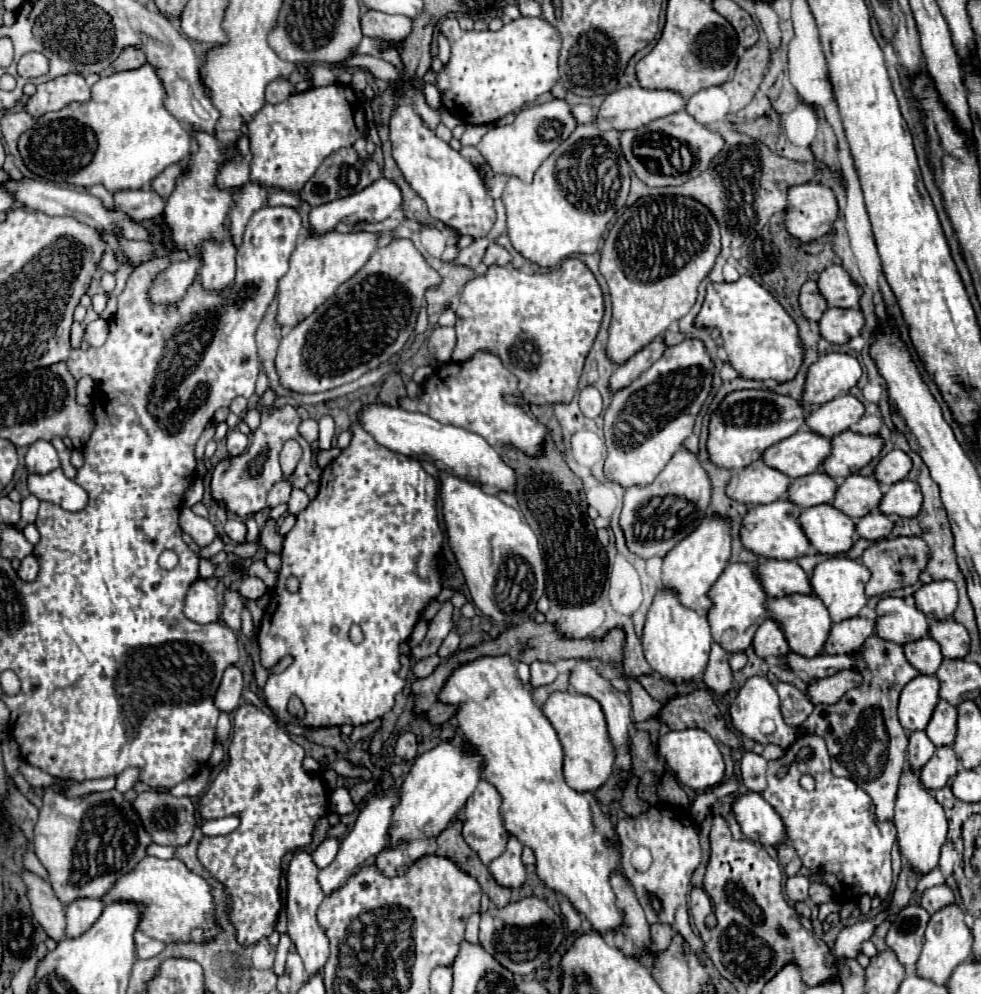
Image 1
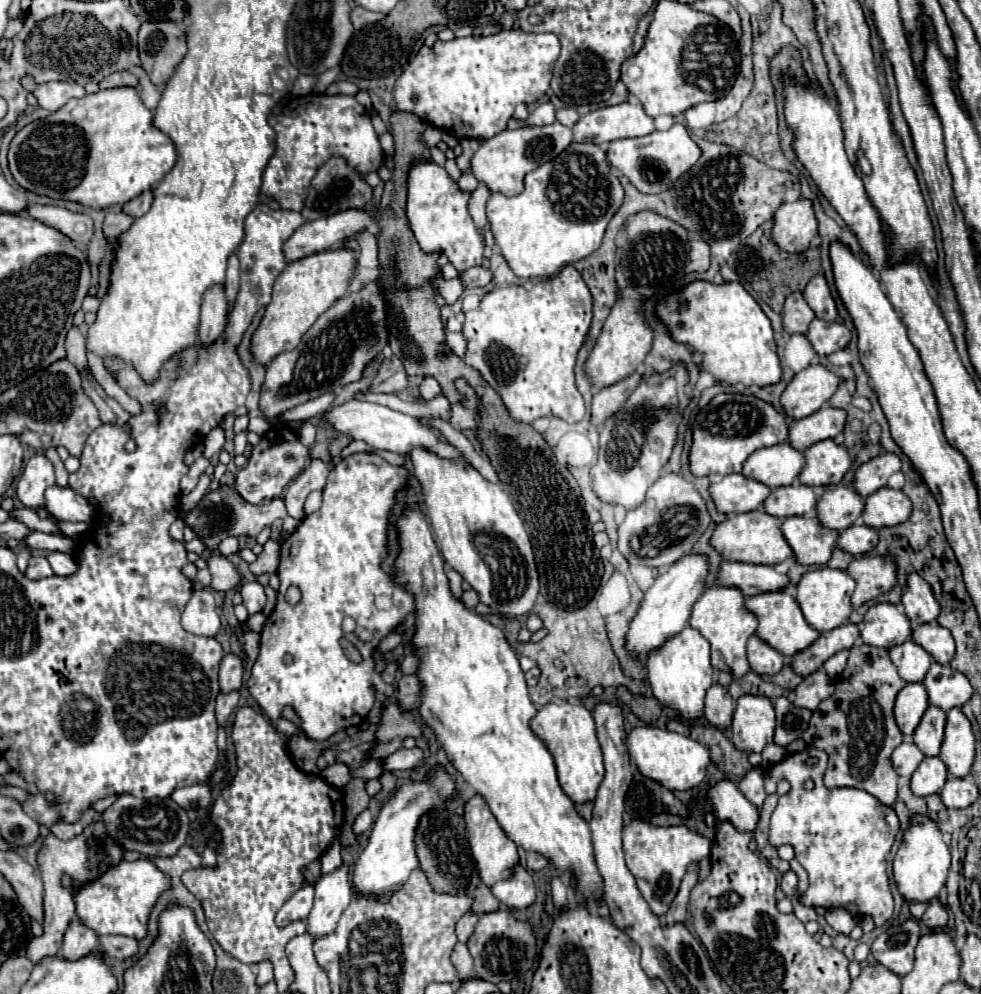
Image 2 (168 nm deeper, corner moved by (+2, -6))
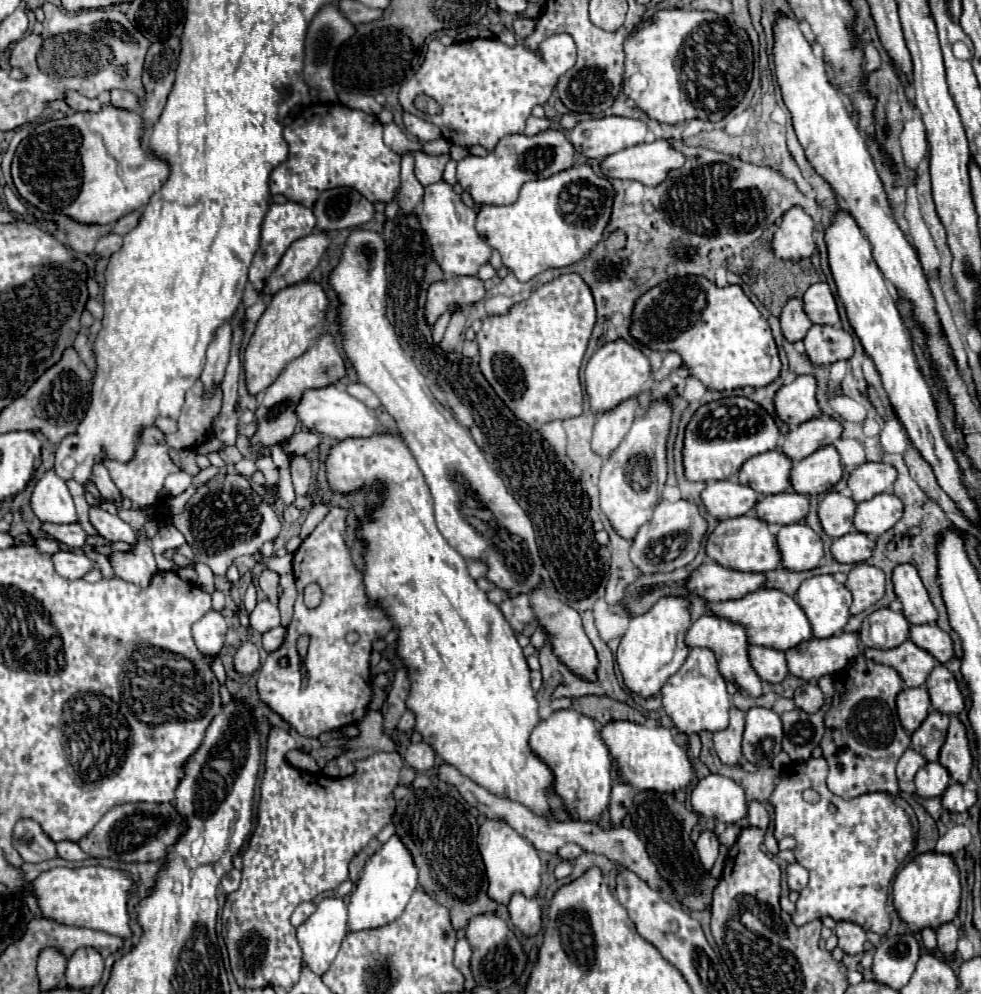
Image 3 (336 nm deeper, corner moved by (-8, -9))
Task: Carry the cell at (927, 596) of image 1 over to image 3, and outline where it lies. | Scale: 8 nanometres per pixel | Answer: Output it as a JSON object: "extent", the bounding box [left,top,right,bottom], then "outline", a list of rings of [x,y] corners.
{"extent":[892,565,938,625],"outline":[[[896,565],[892,571],[892,583],[896,599],[902,603],[902,615],[912,625],[922,623],[934,623],[938,619],[938,613],[918,577],[918,571],[914,565]]]}

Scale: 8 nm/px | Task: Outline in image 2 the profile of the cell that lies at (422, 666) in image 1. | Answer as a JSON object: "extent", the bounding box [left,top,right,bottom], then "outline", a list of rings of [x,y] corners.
{"extent":[398,674,422,708],"outline":[[[404,674],[398,680],[398,702],[402,708],[416,708],[422,696],[422,682],[416,674]]]}

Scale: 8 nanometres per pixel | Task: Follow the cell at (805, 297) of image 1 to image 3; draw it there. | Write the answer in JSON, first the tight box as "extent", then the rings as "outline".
{"extent":[780,299,812,343],"outline":[[[790,299],[784,305],[784,309],[780,313],[780,327],[782,327],[784,337],[790,343],[796,343],[796,341],[804,339],[804,335],[812,327],[812,323],[802,309],[802,299]]]}

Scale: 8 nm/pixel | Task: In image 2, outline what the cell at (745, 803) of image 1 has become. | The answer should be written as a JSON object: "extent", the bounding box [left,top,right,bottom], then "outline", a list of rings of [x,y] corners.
{"extent":[708,780,760,832],"outline":[[[730,780],[718,782],[716,786],[710,788],[708,792],[714,814],[720,820],[728,820],[734,824],[736,830],[740,832],[754,832],[760,820],[760,810],[744,798],[744,794],[738,790],[738,786]]]}

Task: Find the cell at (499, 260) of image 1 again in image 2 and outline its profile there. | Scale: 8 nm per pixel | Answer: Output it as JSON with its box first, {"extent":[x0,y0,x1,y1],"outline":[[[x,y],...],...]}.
{"extent":[462,266,492,288],"outline":[[[474,266],[462,274],[462,282],[464,282],[464,286],[470,286],[470,288],[486,286],[492,282],[492,270],[488,270],[484,266]]]}

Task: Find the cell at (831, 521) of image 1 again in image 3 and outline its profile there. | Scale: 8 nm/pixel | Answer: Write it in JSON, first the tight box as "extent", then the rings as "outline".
{"extent":[776,525,824,571],"outline":[[[782,525],[776,533],[778,551],[782,553],[780,565],[790,571],[806,571],[818,567],[824,557],[824,547],[820,537],[806,525]]]}

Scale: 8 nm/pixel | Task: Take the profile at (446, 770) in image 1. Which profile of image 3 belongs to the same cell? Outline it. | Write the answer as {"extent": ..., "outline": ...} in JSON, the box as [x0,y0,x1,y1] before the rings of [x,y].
{"extent":[348,835,418,931],"outline":[[[392,835],[378,853],[374,853],[364,867],[364,875],[356,885],[356,891],[350,895],[348,901],[348,931],[362,931],[362,929],[376,929],[382,925],[392,923],[404,913],[404,907],[418,887],[418,869],[414,861],[400,841],[398,835]]]}

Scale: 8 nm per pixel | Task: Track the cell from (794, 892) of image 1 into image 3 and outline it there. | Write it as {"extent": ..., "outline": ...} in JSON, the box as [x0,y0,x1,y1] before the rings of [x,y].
{"extent":[786,863,808,891],"outline":[[[790,863],[786,869],[786,879],[788,879],[788,887],[792,891],[800,891],[808,885],[808,873],[800,863]]]}

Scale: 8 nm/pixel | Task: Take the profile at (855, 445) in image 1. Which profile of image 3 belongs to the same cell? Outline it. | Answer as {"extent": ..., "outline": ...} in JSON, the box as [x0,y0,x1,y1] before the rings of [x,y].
{"extent":[790,445,842,495],"outline":[[[828,445],[800,463],[794,463],[794,473],[790,473],[790,485],[796,493],[820,495],[828,491],[828,485],[836,485],[842,477],[842,465],[838,451]]]}

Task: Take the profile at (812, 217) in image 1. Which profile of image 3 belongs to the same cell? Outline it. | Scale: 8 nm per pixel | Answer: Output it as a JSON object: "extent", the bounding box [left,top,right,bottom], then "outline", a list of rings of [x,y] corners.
{"extent":[772,207,816,261],"outline":[[[792,207],[782,215],[782,221],[772,237],[772,251],[784,261],[806,259],[816,249],[812,231],[812,217],[806,215],[802,207]]]}

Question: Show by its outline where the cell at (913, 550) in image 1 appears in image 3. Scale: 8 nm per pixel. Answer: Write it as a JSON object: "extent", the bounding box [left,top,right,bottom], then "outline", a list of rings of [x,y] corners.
{"extent":[844,563,884,615],"outline":[[[868,563],[854,565],[844,585],[852,593],[852,605],[850,605],[852,615],[868,609],[878,599],[884,597],[884,573],[882,569],[872,567]]]}

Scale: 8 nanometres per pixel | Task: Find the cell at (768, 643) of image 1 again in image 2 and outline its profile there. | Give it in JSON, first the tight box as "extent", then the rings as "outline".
{"extent":[748,636,784,674],"outline":[[[750,636],[748,640],[748,662],[756,674],[776,674],[784,666],[784,656],[766,644],[758,636]]]}

